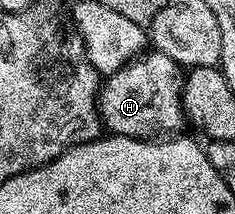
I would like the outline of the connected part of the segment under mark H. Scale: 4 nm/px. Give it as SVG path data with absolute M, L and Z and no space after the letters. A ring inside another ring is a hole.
M148 51L133 57L121 69L103 78L98 94L98 108L103 128L121 137L156 139L161 135L176 135L185 128L184 104L180 93L185 74L170 56Z

